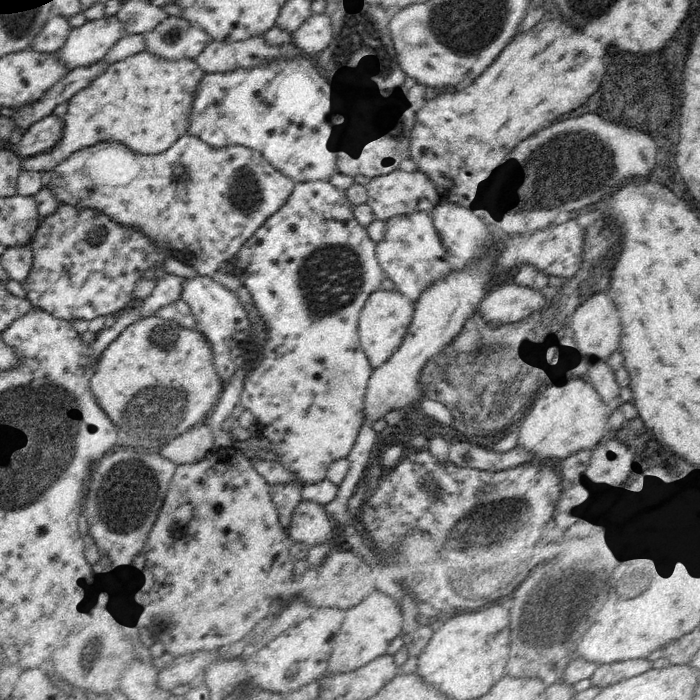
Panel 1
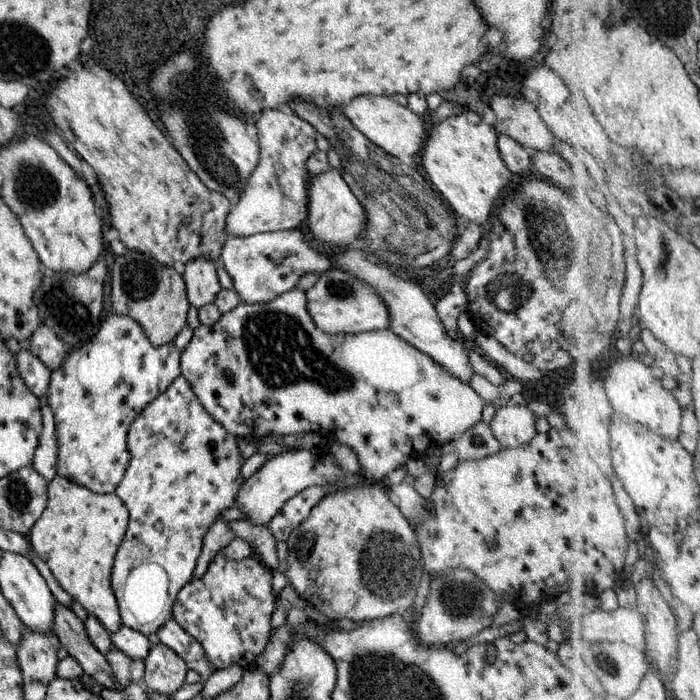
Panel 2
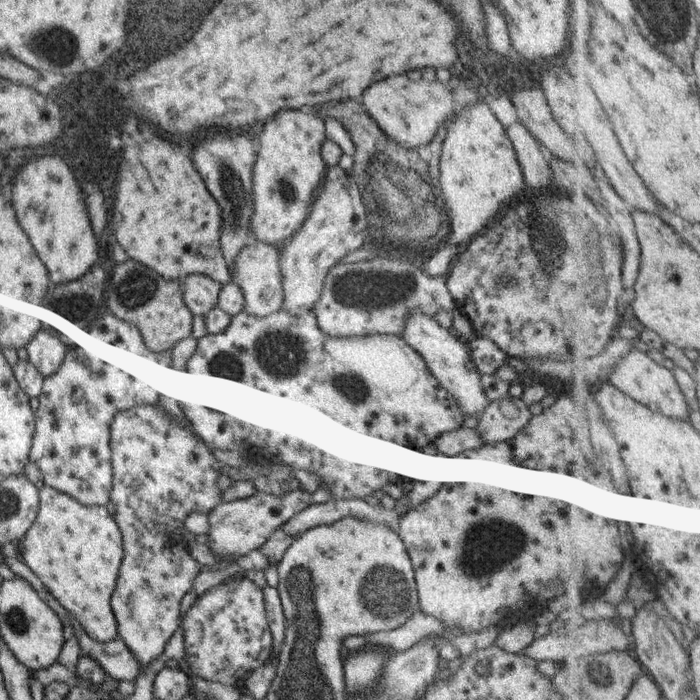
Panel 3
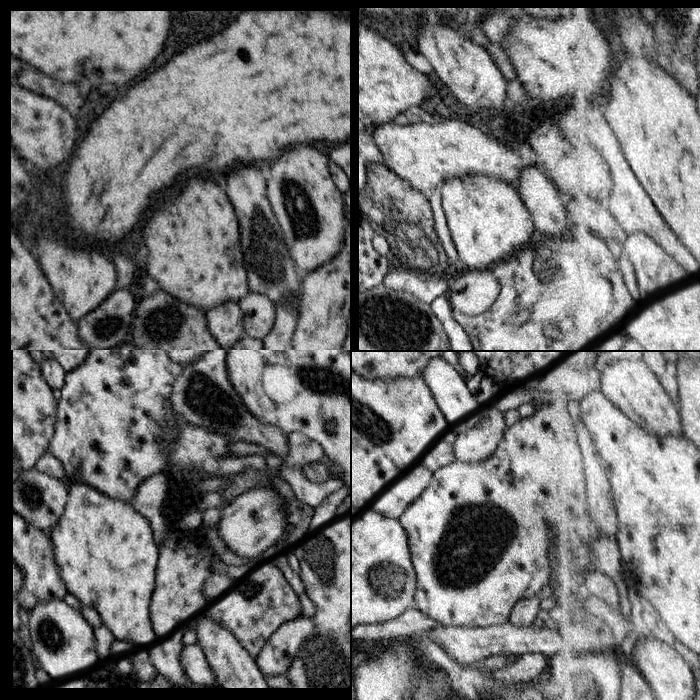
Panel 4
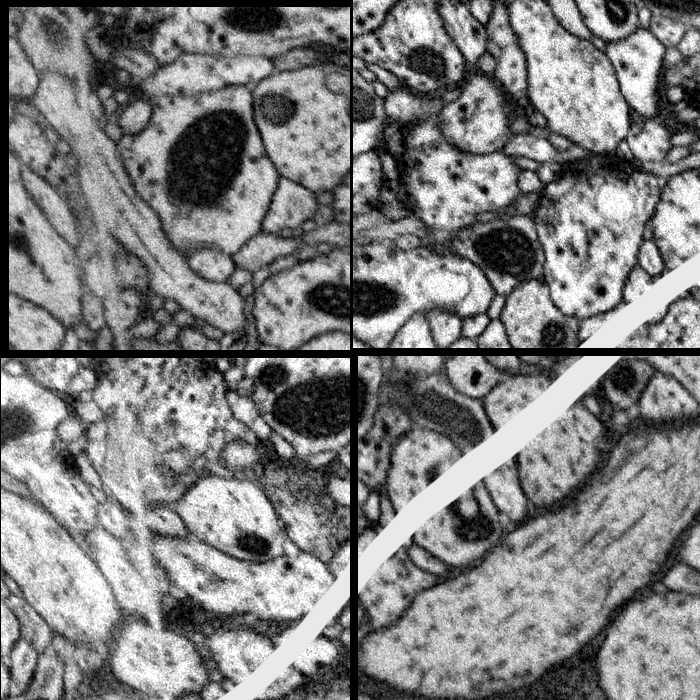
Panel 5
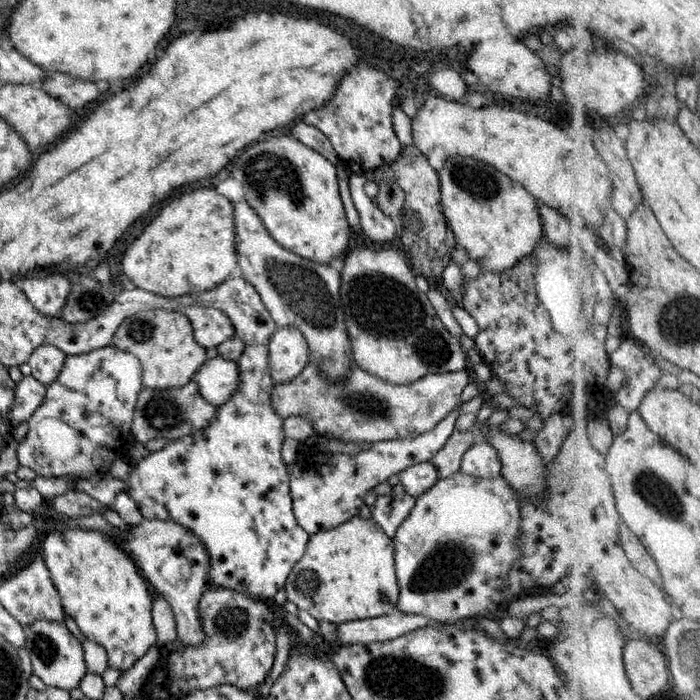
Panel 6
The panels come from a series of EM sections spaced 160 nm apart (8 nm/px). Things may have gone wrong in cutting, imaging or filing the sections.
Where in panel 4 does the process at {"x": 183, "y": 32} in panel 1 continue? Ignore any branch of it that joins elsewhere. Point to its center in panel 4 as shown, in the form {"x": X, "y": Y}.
{"x": 37, "y": 498}

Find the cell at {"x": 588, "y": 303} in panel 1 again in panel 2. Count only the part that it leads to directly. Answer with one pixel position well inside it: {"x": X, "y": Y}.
{"x": 396, "y": 129}

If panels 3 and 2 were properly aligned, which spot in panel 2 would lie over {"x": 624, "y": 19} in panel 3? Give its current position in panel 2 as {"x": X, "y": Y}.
{"x": 625, "y": 23}

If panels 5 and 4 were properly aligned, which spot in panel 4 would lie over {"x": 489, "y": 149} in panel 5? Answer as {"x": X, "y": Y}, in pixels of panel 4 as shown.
{"x": 211, "y": 516}

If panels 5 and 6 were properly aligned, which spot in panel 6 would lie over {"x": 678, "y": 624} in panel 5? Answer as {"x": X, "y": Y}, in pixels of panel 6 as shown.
{"x": 69, "y": 48}

